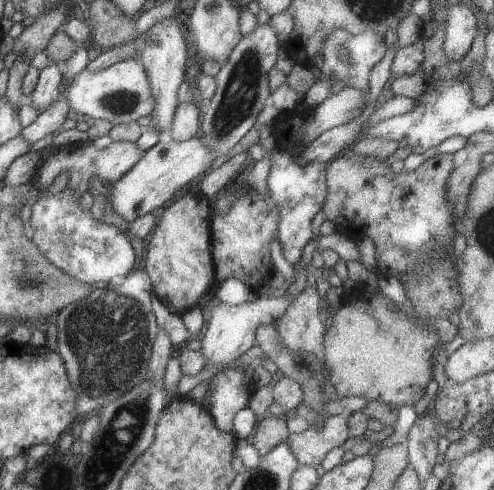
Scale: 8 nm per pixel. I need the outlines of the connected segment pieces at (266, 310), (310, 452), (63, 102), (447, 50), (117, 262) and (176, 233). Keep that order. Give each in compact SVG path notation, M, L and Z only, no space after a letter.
M256 295L255 299L248 303L228 305L224 302L217 304L206 304L207 328L200 340L199 354L205 358L205 366L225 366L235 362L239 356L247 352L256 344L257 326L261 324L274 323L291 303L291 296L286 297L261 297Z
M329 415L321 430L308 427L302 433L288 433L287 446L300 465L319 466L327 452L347 440L347 418Z
M62 85L59 98L47 110L43 110L41 114L36 116L37 118L33 120L33 123L21 129L21 138L25 138L27 144L33 144L37 140L41 140L43 136L51 135L60 130L59 127L63 124L67 110L69 110L67 98L62 93L63 89Z
M465 4L443 5L446 7L443 54L447 60L459 60L471 46L476 34L476 18Z
M67 187L51 196L38 190L36 202L30 206L33 244L50 264L83 284L107 282L115 276L127 275L136 267L129 242L132 234L127 236L113 224L95 220L89 210L79 206L79 197L80 194Z
M192 188L163 209L145 248L143 267L148 274L152 292L173 314L197 306L197 300L216 285L211 256L211 212L209 202Z

